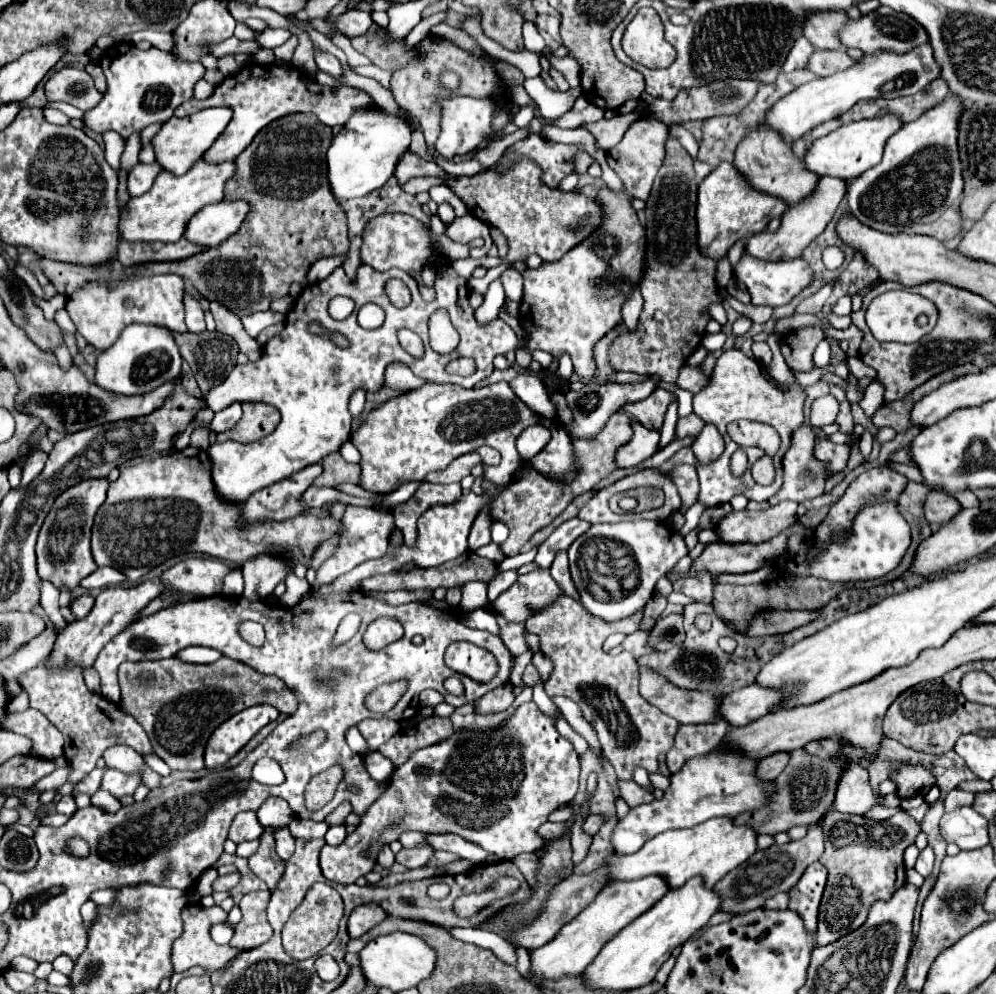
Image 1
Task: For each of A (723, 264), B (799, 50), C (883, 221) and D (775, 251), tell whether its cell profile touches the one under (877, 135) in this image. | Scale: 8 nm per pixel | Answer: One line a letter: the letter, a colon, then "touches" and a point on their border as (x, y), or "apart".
A: apart
B: apart
C: touches (882, 154)
D: touches (834, 176)

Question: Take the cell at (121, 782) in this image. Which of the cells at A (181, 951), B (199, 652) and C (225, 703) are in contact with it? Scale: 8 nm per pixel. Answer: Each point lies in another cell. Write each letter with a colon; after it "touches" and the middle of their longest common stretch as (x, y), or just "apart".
A: apart
B: apart
C: apart

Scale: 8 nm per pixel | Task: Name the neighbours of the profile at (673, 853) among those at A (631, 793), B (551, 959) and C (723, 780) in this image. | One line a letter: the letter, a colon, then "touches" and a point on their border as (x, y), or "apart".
A: apart
B: touches (643, 877)
C: touches (673, 829)

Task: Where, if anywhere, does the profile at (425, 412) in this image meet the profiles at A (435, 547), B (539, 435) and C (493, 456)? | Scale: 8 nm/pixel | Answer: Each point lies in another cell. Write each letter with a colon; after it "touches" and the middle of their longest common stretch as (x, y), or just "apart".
A: touches (492, 483)
B: touches (518, 437)
C: touches (494, 449)

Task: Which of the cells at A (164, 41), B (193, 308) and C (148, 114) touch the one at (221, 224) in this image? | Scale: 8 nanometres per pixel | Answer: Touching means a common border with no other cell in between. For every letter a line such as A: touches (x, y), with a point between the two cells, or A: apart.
A: apart
B: apart
C: apart

